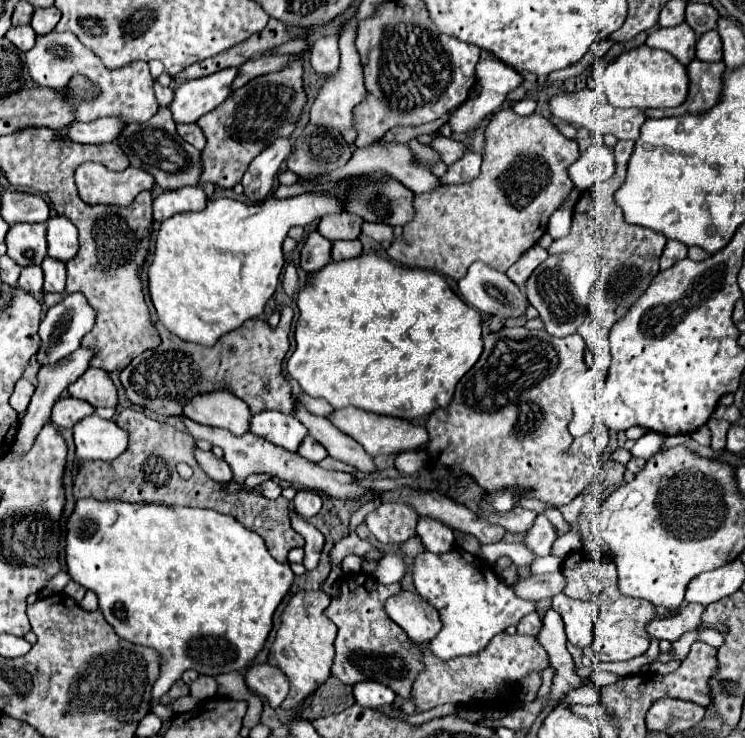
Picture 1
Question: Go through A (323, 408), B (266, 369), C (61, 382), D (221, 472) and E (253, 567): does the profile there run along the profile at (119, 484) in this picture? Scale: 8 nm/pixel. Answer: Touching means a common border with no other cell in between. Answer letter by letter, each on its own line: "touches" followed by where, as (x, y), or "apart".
A: apart
B: touches (140, 408)
C: apart
D: touches (203, 470)
E: touches (143, 502)

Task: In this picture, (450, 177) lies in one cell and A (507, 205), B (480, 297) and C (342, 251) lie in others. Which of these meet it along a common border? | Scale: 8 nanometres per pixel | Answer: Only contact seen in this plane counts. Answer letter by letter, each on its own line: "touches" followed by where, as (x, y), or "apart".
A: touches (468, 180)
B: apart
C: apart

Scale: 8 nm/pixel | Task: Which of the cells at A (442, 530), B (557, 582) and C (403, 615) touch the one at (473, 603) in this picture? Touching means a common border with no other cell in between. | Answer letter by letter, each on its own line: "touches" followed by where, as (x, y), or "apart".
A: touches (440, 552)
B: touches (520, 596)
C: touches (436, 611)

